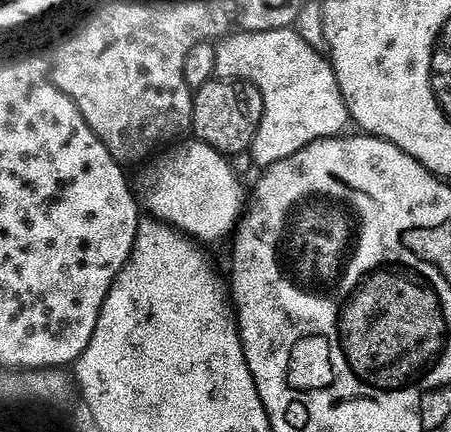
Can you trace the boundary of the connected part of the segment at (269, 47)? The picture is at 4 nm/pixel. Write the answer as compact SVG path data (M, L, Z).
M294 28L269 30L267 32L237 34L216 44L216 74L222 79L248 81L263 93L263 117L257 130L257 136L251 148L251 156L261 169L273 163L283 161L299 153L316 139L331 139L342 134L345 126L350 126L349 110L343 93L339 89L337 74L333 65L324 54L316 51L301 37Z

